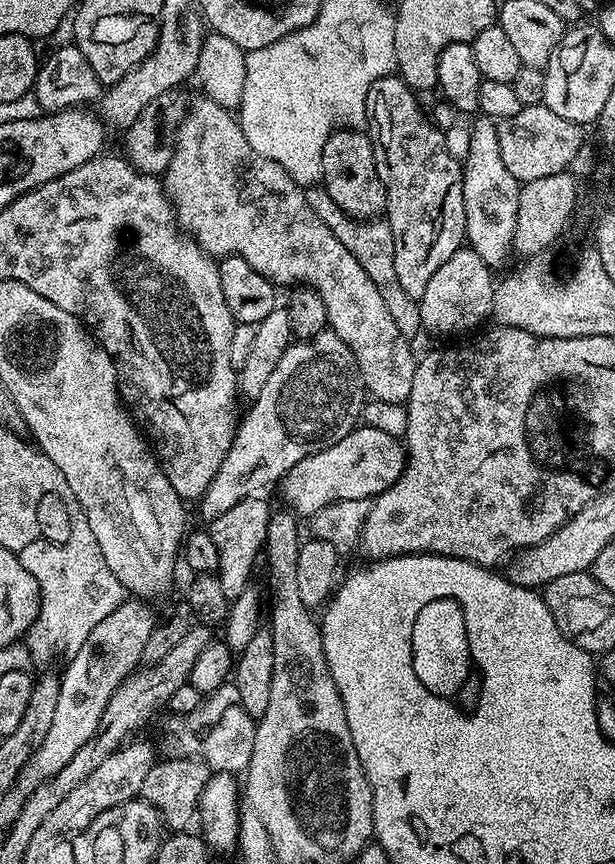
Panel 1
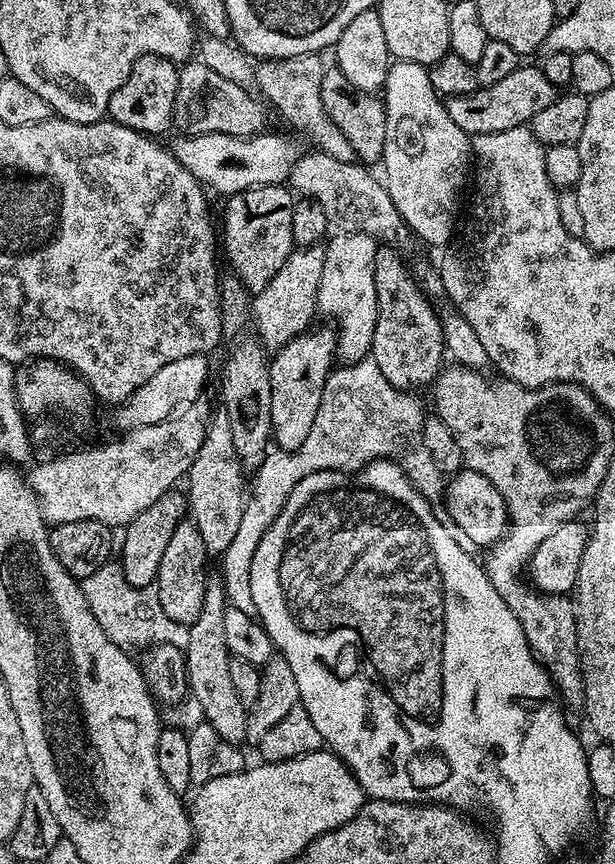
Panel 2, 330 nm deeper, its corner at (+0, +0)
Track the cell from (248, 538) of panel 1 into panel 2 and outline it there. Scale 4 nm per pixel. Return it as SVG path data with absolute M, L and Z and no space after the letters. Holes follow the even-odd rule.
M222 414L217 415L217 420L215 417L209 423L206 438L202 446L198 446L198 454L186 477L190 519L198 526L198 534L202 534L202 546L209 554L224 553L234 534L238 534L238 522L242 522L246 503L245 495L240 494L240 476L240 459L234 450L234 438L230 434L228 419Z

